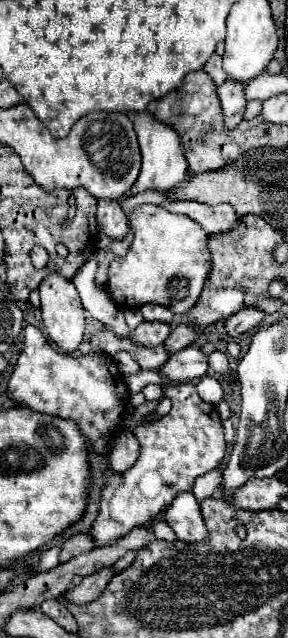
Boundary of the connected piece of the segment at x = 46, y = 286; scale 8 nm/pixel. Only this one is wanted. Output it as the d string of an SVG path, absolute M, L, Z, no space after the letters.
M53 271L39 285L39 295L41 295L43 325L45 325L51 341L55 341L65 353L75 351L85 337L85 311L83 311L75 285L69 279L63 279L63 275L59 275L59 271Z

